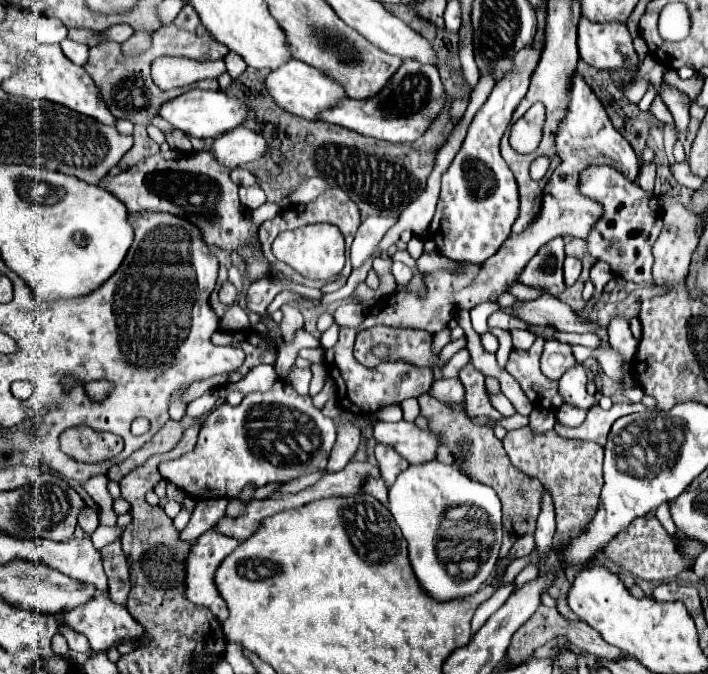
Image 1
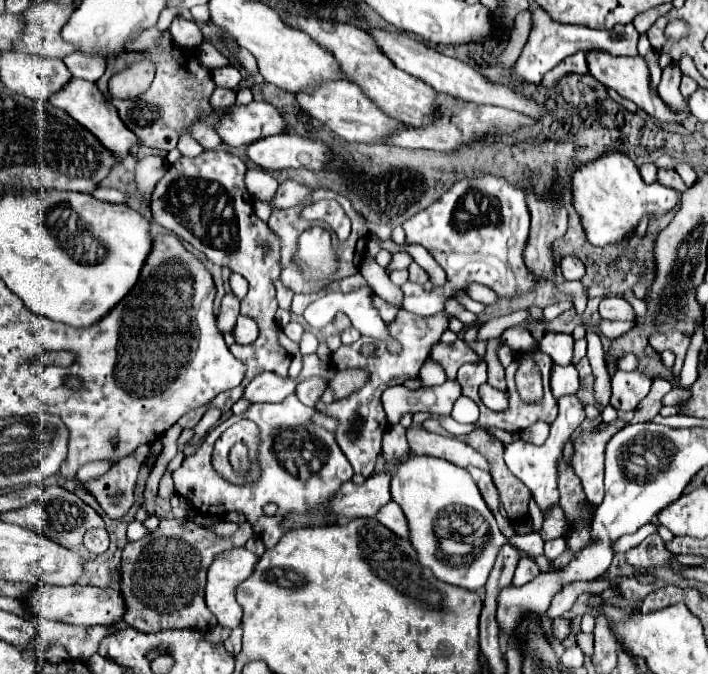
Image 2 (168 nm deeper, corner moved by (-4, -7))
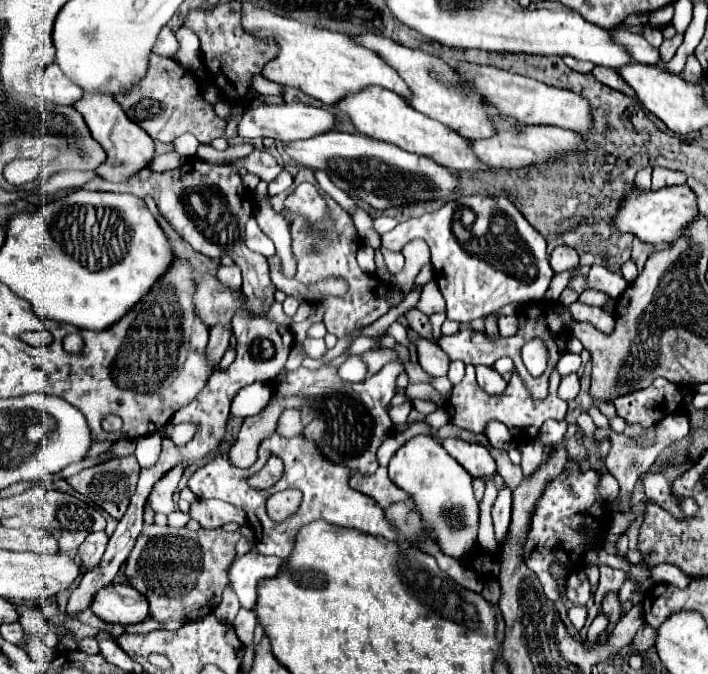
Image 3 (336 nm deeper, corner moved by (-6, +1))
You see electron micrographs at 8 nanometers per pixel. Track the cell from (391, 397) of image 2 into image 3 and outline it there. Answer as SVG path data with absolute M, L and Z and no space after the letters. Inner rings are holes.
M451 362L449 364L449 372L447 372L447 378L451 380L451 384L459 384L465 376L465 364L463 362Z

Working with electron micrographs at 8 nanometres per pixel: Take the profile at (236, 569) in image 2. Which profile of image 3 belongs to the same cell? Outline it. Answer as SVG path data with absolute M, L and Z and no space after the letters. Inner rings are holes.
M247 552L235 558L229 570L229 584L239 596L243 608L257 604L257 584L265 578L273 578L283 568L283 560L277 556L263 556L259 552Z

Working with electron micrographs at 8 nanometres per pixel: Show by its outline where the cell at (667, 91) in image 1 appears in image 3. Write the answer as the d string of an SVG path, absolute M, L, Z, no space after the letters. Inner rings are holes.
M675 34L673 38L663 40L663 44L661 44L661 48L659 48L659 52L661 52L661 60L663 60L663 62L671 60L673 54L677 52L677 48L681 46L681 42L683 42L683 34Z

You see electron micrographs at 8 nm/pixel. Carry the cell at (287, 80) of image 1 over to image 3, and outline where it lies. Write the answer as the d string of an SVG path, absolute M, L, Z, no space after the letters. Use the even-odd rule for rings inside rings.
M371 86L365 88L357 94L351 94L347 98L343 98L341 102L335 104L335 108L347 116L351 120L351 124L357 128L357 132L377 138L377 140L387 140L397 144L399 148L413 152L413 154L421 154L431 158L433 162L451 168L451 170L467 170L467 172L477 172L477 170L495 170L493 166L483 164L475 152L471 152L471 142L463 136L459 136L457 132L453 132L451 128L447 128L445 124L439 124L437 120L427 118L425 114L417 112L415 108L411 108L399 94L379 88L379 86Z

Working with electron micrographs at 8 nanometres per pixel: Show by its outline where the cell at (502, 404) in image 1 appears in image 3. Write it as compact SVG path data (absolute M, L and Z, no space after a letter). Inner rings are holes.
M477 366L475 370L477 370L477 384L485 392L489 392L493 396L493 394L501 394L505 390L507 382L491 366Z

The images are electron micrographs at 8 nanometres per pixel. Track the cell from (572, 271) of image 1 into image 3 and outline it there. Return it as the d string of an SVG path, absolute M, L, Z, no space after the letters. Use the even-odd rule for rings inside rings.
M557 246L553 252L551 252L551 258L549 258L549 264L553 268L555 274L563 272L563 270L569 270L569 268L575 268L579 266L579 256L573 248L569 246Z

